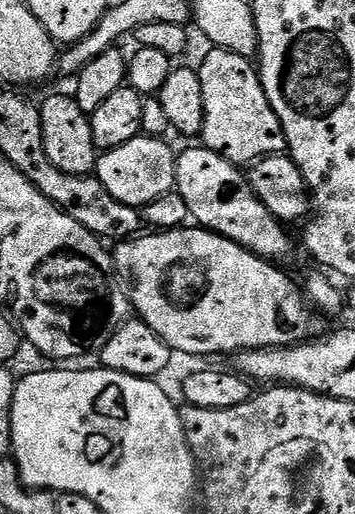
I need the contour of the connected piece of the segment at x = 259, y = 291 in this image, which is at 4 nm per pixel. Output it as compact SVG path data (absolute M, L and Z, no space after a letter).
M181 226L171 230L156 230L151 234L153 236L140 234L135 238L125 238L115 245L116 270L120 273L120 278L128 289L135 315L143 320L146 326L150 326L154 335L161 336L168 343L168 347L177 353L185 352L188 356L212 356L215 352L239 354L245 348L279 348L307 341L321 331L321 329L319 330L320 320L318 318L320 316L314 311L313 305L310 303L308 296L302 291L301 285L299 283L296 285L286 273L279 272L276 269L279 267L275 263L257 256L255 252L248 251L241 244L227 240L225 236L219 236L216 232L209 232L208 229L199 226Z

